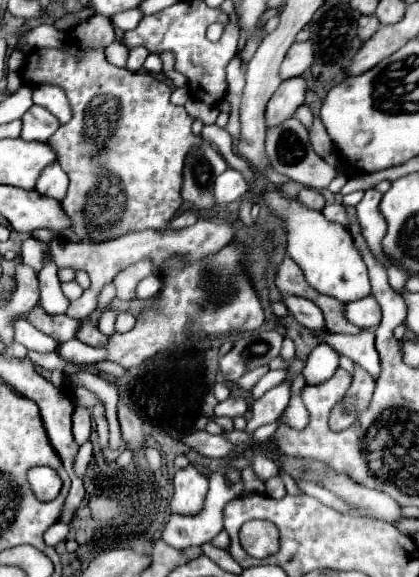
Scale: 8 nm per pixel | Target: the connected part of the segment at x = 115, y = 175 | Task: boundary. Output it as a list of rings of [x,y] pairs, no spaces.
[[[61,47],[61,49],[37,49],[33,53],[29,53],[29,59],[25,61],[23,67],[20,70],[21,76],[25,84],[39,85],[39,83],[55,83],[59,87],[65,89],[65,95],[71,103],[71,109],[73,109],[73,119],[65,125],[61,125],[61,129],[55,133],[55,137],[51,137],[49,145],[59,153],[59,165],[63,167],[63,171],[67,173],[69,177],[69,191],[67,191],[67,197],[63,199],[61,207],[63,207],[63,213],[69,217],[71,221],[71,231],[81,239],[81,241],[109,241],[109,239],[117,239],[125,233],[131,233],[131,231],[145,231],[145,229],[155,229],[155,231],[163,231],[169,227],[169,221],[171,217],[175,215],[175,211],[179,209],[181,205],[181,183],[183,183],[183,163],[185,163],[185,155],[189,155],[189,151],[193,151],[195,147],[199,147],[199,137],[195,137],[191,133],[191,125],[193,125],[193,117],[187,115],[187,111],[183,107],[177,107],[169,101],[173,89],[169,87],[169,83],[157,79],[155,75],[151,73],[131,73],[127,69],[119,69],[111,63],[107,63],[105,59],[105,47],[81,47],[77,49],[79,53],[73,55],[69,51],[69,47]]]

